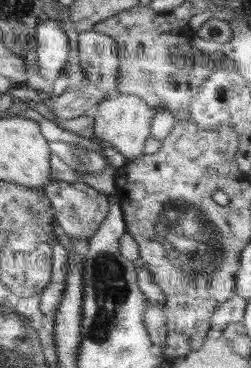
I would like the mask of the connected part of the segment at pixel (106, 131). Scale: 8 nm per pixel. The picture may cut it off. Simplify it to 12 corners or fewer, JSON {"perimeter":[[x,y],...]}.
{"perimeter":[[137,95],[98,105],[94,134],[127,161],[144,155],[156,111]]}

